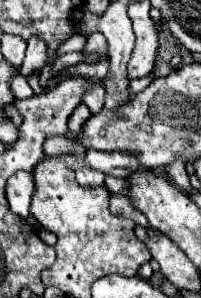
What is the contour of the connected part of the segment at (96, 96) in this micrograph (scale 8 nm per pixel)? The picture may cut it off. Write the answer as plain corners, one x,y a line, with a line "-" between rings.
96,86
96,88
92,88
92,90
88,90
86,94
84,94
84,98
82,98
82,102
90,108
90,112
92,114
96,114
96,112
100,112
102,108
104,108
104,88
100,88
100,86

